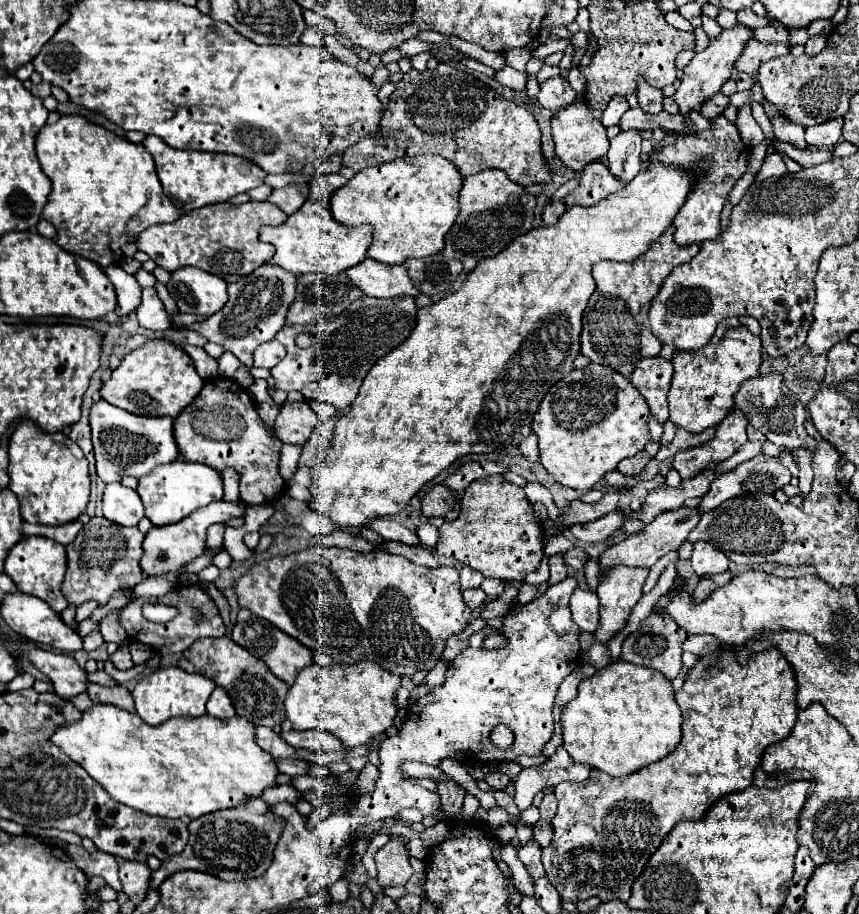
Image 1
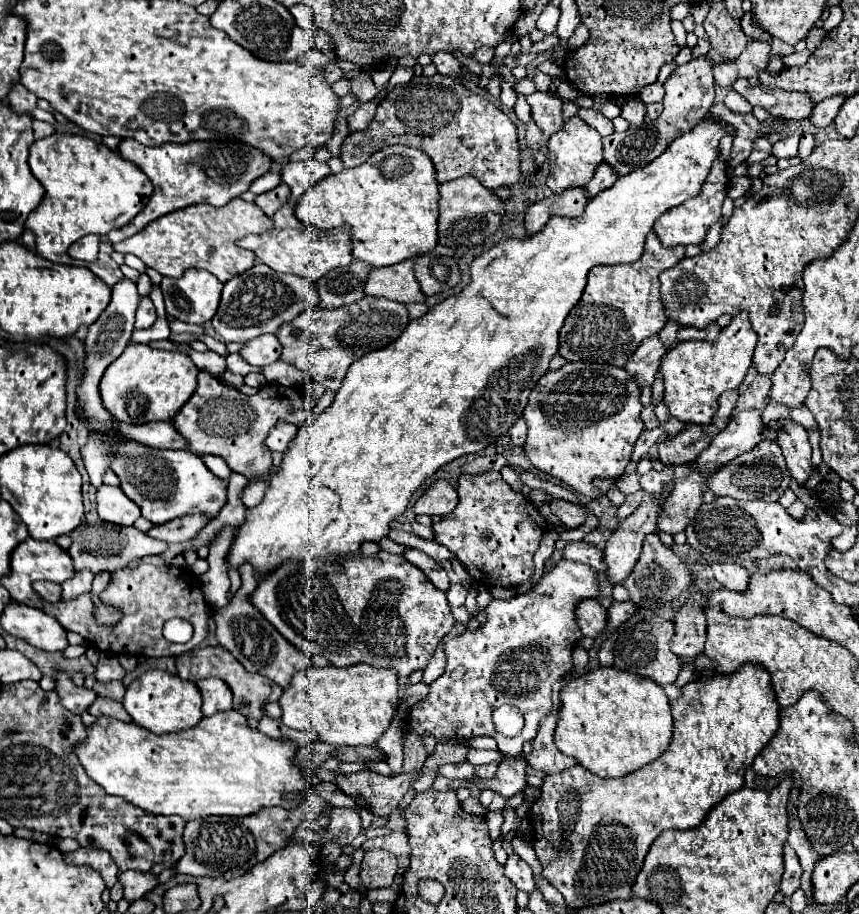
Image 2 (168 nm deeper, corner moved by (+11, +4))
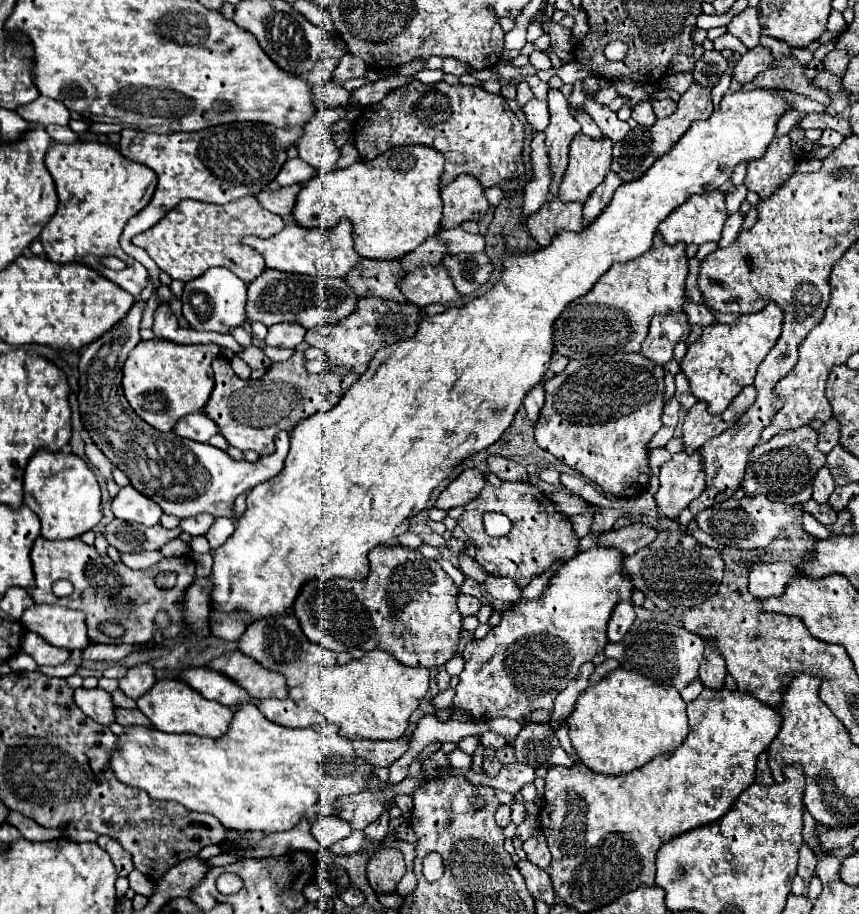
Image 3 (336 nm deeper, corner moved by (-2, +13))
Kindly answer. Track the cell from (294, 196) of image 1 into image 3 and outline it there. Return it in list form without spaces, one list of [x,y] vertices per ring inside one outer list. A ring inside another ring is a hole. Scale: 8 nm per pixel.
[[[293,184],[293,186],[279,188],[279,190],[263,190],[257,194],[257,200],[265,210],[269,210],[281,218],[289,218],[291,210],[295,206],[299,188],[301,188],[299,184]]]

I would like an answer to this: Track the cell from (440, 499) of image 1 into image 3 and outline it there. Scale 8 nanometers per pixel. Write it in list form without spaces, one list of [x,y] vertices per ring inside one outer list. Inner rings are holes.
[[[467,468],[463,470],[437,498],[435,506],[441,510],[449,510],[455,506],[465,506],[469,504],[485,486],[485,474],[477,468]]]

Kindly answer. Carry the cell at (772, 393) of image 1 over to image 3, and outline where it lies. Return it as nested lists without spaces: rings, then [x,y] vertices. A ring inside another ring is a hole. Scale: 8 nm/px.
[[[827,466],[823,470],[819,470],[817,478],[815,478],[815,484],[813,484],[813,500],[821,506],[821,504],[827,504],[831,492],[835,490],[835,482],[827,470]]]

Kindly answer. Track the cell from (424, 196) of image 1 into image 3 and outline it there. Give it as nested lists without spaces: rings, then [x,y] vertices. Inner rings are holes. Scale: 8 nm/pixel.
[[[403,146],[387,150],[371,162],[355,162],[349,168],[337,168],[327,174],[319,174],[301,186],[297,204],[293,208],[293,220],[303,228],[331,228],[341,218],[353,224],[355,252],[371,260],[391,260],[415,250],[423,238],[439,232],[441,198],[439,198],[439,174],[443,174],[443,154],[427,146]]]

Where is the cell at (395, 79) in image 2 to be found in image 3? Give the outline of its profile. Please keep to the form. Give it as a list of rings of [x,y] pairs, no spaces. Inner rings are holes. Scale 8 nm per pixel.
[[[421,70],[415,74],[415,78],[423,84],[437,84],[443,80],[443,72],[441,70]]]

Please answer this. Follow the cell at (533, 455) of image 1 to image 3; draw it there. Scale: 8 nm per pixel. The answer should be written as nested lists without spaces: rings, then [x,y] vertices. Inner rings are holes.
[[[539,382],[537,386],[533,386],[533,388],[527,392],[527,396],[525,396],[525,400],[523,400],[529,420],[533,420],[533,422],[537,420],[537,416],[539,416],[539,410],[541,410],[541,406],[543,406],[543,400],[545,400],[543,382]]]

